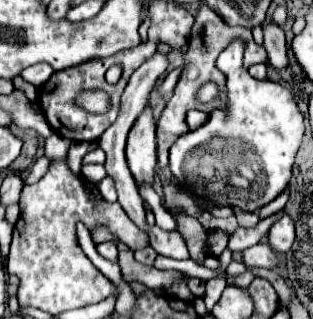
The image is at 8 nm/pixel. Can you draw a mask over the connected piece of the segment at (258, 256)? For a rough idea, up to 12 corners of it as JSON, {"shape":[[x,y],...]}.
{"shape":[[267,243],[241,251],[245,267],[275,269],[277,257]]}

